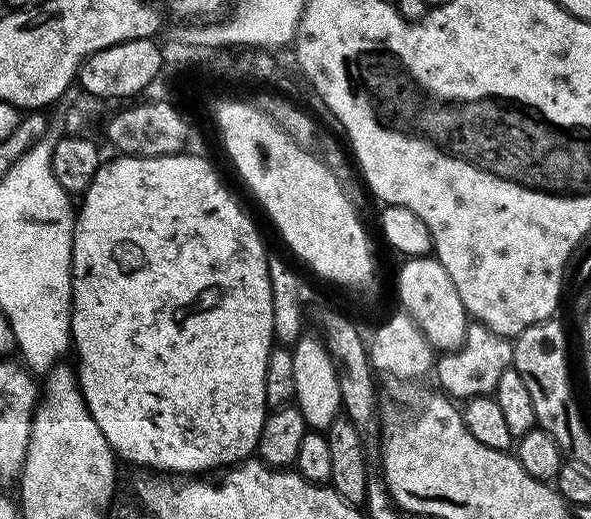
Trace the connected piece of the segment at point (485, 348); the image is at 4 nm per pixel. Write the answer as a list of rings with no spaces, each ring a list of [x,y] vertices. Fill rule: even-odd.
[[[474,321],[466,328],[466,340],[457,351],[442,353],[436,359],[437,386],[450,399],[465,401],[479,399],[482,395],[493,396],[500,377],[511,370],[514,361],[514,345],[507,336],[492,333],[484,324]]]

